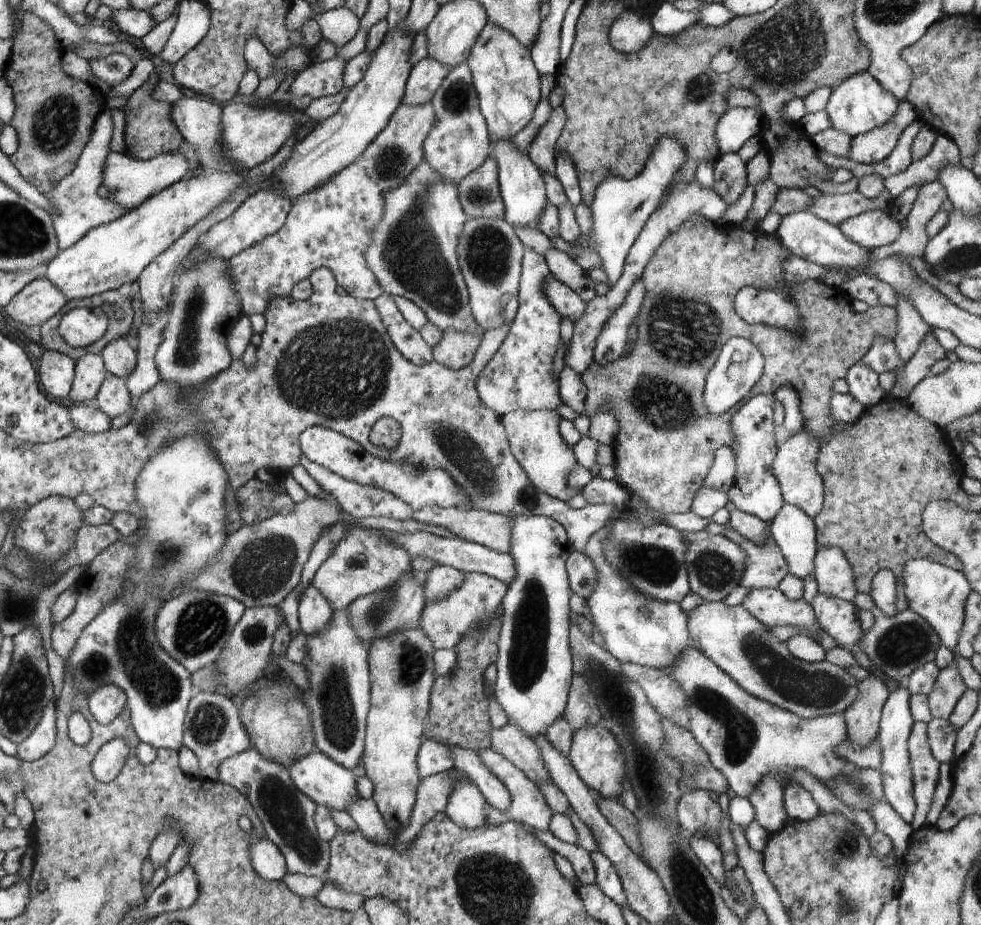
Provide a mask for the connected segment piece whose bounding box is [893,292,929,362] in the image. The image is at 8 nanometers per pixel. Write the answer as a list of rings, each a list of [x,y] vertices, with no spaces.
[[[895,293],[898,298],[898,306],[893,307],[895,311],[894,346],[899,350],[899,355],[907,362],[929,333],[928,325],[906,296]]]

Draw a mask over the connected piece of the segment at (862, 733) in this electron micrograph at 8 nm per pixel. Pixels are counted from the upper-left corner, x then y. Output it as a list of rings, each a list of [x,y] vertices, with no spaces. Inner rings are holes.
[[[869,676],[858,681],[858,698],[846,708],[844,722],[848,740],[854,746],[868,746],[879,734],[882,709],[888,700],[889,691],[880,679]]]

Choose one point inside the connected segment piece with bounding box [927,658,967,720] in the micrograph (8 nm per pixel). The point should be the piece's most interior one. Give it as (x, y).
(949, 687)

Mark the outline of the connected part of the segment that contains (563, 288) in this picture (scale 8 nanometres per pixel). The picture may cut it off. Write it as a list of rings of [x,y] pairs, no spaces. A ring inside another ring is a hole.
[[[550,275],[544,278],[544,296],[560,316],[568,317],[573,324],[576,324],[583,302],[574,290],[570,290],[566,284]]]

